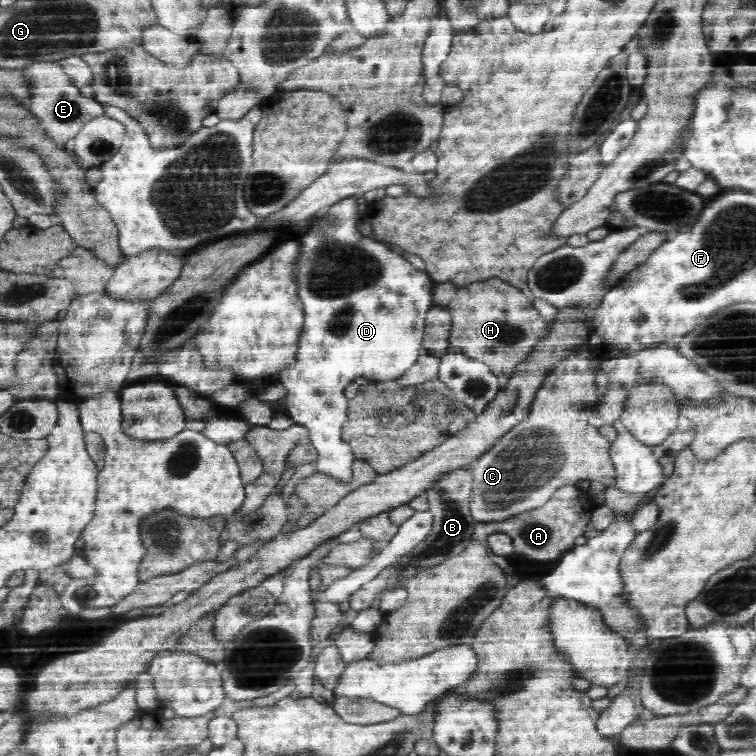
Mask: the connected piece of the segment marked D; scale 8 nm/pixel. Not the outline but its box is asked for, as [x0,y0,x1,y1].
[279,198,436,483]

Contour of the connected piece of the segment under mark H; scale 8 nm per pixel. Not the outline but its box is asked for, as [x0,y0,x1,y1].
[447,277,547,387]

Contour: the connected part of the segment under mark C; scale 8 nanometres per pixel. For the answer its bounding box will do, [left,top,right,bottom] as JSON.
[469,354,615,523]

